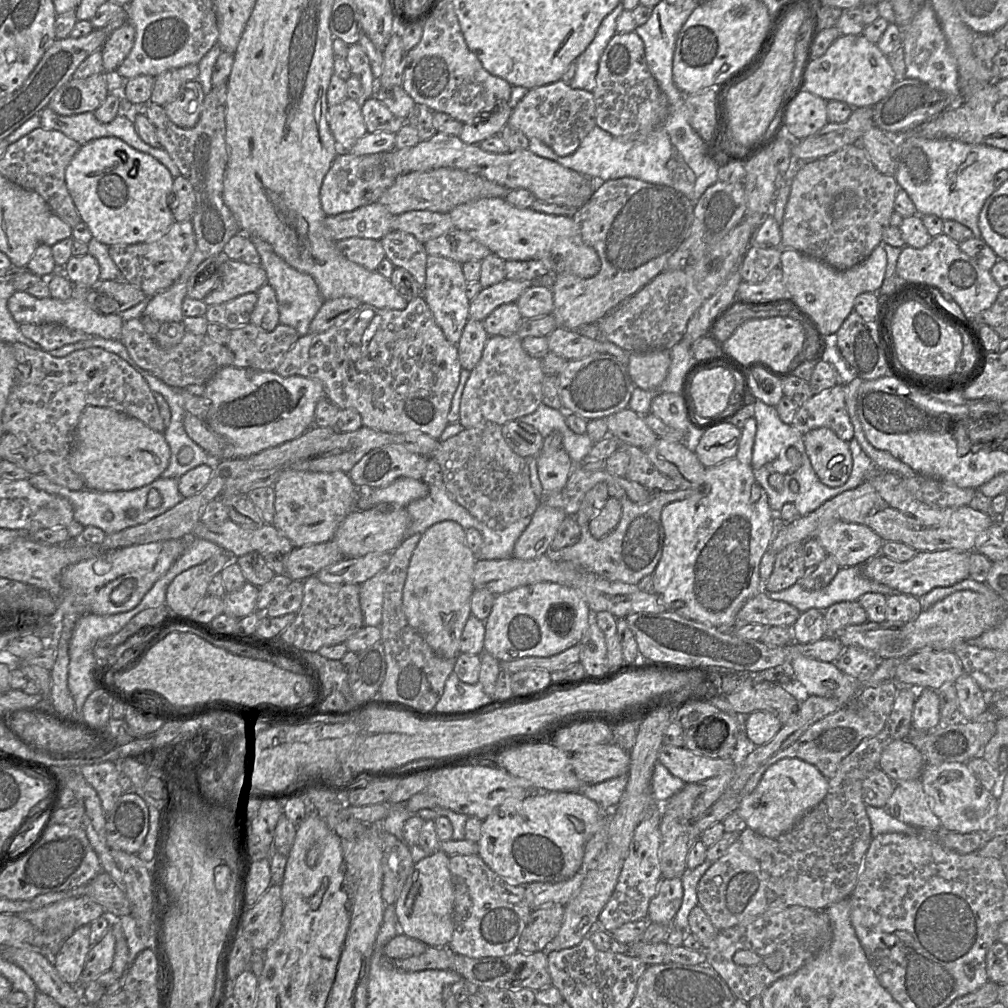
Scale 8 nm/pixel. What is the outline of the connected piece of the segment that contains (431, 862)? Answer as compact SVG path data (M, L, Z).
M439 850L415 863L395 904L400 932L428 947L447 947L453 935L454 888L449 858Z

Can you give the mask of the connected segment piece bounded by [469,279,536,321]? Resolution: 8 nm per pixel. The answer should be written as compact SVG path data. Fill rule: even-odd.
M504 279L492 286L483 288L469 305L469 319L484 321L497 307L516 303L521 294L535 282Z

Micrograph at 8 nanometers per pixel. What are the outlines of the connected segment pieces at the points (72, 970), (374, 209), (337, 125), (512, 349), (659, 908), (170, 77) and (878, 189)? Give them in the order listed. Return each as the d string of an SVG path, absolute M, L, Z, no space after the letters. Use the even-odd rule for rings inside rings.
M90 925L79 927L63 942L57 955L52 958L59 975L71 985L78 984L84 969L91 948L90 932Z
M376 201L349 212L326 216L323 225L335 241L350 237L380 240L393 231L393 217L385 206Z
M349 97L328 107L329 129L340 151L348 151L367 132L361 113L361 102Z
M490 336L462 392L459 423L465 429L486 422L502 426L533 413L542 404L542 382L545 376L541 360L524 351L522 339L516 336Z
M682 878L661 880L656 895L648 907L647 920L652 923L671 926L683 899Z
M196 64L170 69L159 74L154 79L150 102L166 106L177 98L184 83L197 79L198 75L199 69Z
M846 145L840 150L826 157L815 159L807 163L802 163L795 167L795 176L792 180L789 199L785 208L783 223L781 225L781 245L786 249L795 249L810 257L814 257L827 265L832 265L835 270L848 270L865 261L874 248L882 242L882 233L884 229L890 226L890 217L894 211L894 201L899 190L899 185L894 175L885 175L880 173L868 158L864 149L858 145Z

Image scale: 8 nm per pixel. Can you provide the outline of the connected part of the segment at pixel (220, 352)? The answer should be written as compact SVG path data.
M132 318L123 323L120 341L139 367L174 389L184 389L191 384L205 385L220 368L231 366L234 360L233 353L225 344L214 342L207 334L186 331L177 345L162 348L145 331L139 318Z

